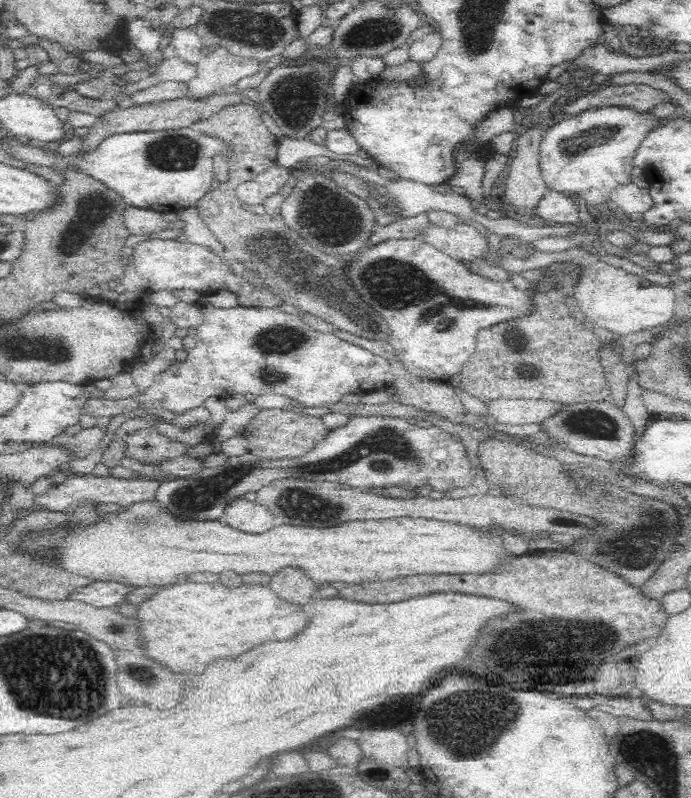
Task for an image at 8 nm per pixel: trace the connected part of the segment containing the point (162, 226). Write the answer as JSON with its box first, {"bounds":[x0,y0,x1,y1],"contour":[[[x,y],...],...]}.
{"bounds":[122,206,183,236],"contour":[[[127,206],[123,210],[122,225],[126,227],[126,231],[128,231],[130,235],[149,235],[151,232],[158,233],[161,230],[166,231],[167,229],[175,231],[180,236],[183,233],[182,221],[179,220],[175,222],[175,224],[170,225],[162,221],[159,212],[134,206]]]}

